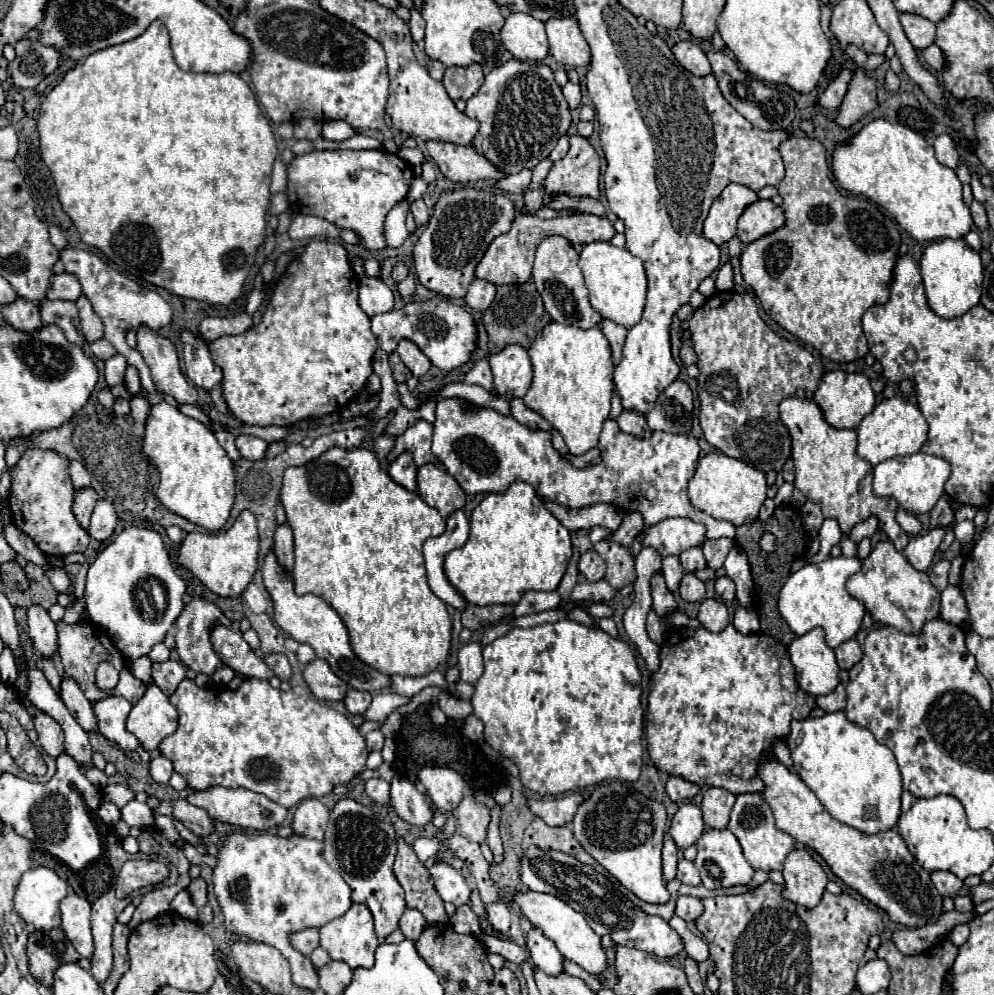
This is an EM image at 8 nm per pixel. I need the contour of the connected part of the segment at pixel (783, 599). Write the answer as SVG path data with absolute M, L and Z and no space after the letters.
M828 558L818 564L806 564L798 572L794 572L786 584L780 590L778 598L778 610L780 616L786 620L786 624L798 634L806 634L812 628L820 626L826 632L826 644L830 648L840 646L842 642L854 638L858 632L862 618L864 618L864 604L852 598L846 590L846 580L860 570L858 558Z

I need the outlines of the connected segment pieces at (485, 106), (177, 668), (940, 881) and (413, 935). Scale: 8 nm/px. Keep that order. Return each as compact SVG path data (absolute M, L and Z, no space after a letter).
M514 58L486 76L478 94L466 102L464 114L480 122L474 148L506 174L534 168L540 160L548 158L572 122L562 88L556 84L552 70L546 64L530 64Z
M166 660L166 662L156 662L152 666L152 678L158 684L158 688L170 696L178 684L186 678L186 666L178 660Z
M936 870L930 874L932 878L932 884L936 886L936 890L942 894L942 896L956 896L958 890L962 888L962 880L958 876L954 876L952 872L942 872L942 870Z
M408 908L408 910L402 914L402 918L400 918L400 930L402 930L402 934L404 934L408 940L416 940L426 926L428 926L428 922L426 922L426 918L422 916L420 910L410 910L410 908Z

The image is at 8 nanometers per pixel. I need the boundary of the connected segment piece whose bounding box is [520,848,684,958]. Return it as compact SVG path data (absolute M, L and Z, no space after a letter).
M528 848L522 858L522 882L534 890L534 892L546 892L552 894L566 904L570 904L578 912L586 912L584 918L590 924L590 928L598 934L612 934L612 940L616 944L624 944L630 948L640 948L648 954L654 954L658 958L674 958L684 952L682 938L668 926L666 920L660 916L650 916L638 906L634 906L606 876L598 874L594 868L584 866L576 858L556 852L556 850L540 850L540 848Z

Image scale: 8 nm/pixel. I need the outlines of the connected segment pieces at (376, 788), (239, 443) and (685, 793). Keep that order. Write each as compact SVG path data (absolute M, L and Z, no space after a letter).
M370 778L364 784L364 794L376 804L388 804L388 782L382 778Z
M240 434L240 436L236 436L236 448L240 450L242 458L254 462L254 460L262 460L264 458L268 442L260 440L256 436L250 436L250 434Z
M670 776L666 782L666 792L674 802L682 802L682 800L694 798L700 792L700 788L694 782L688 782L680 776Z

